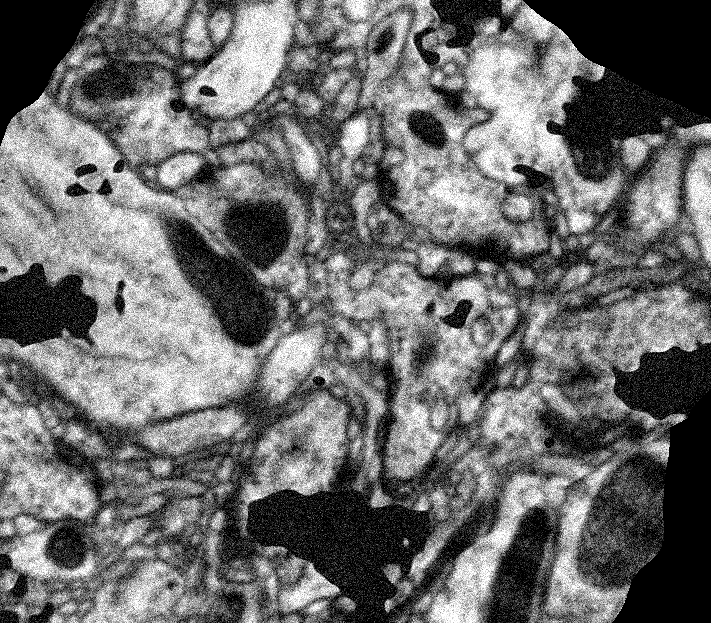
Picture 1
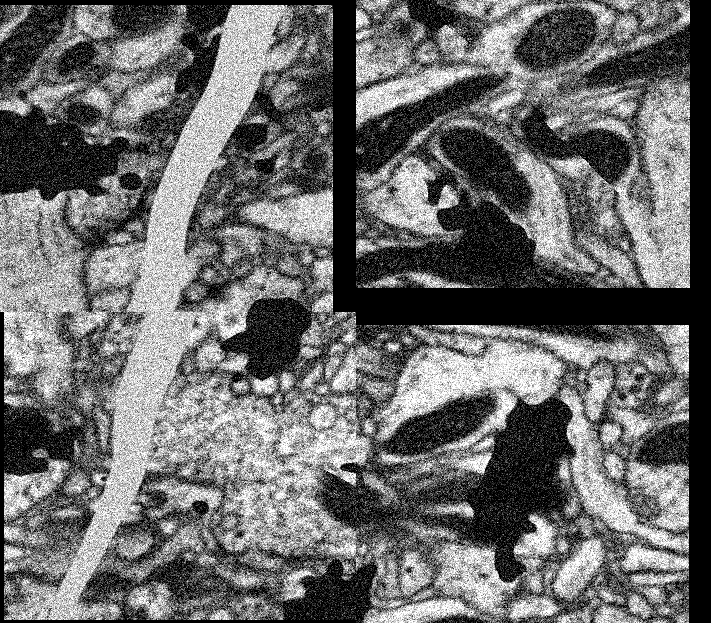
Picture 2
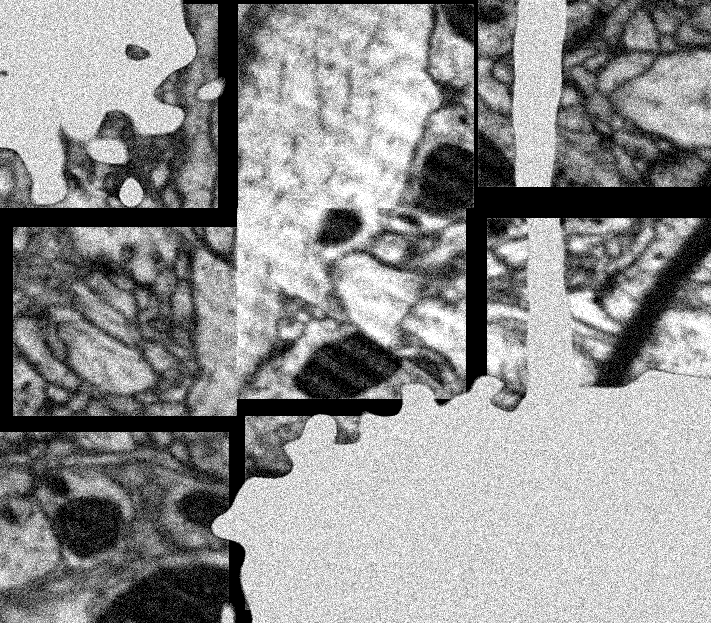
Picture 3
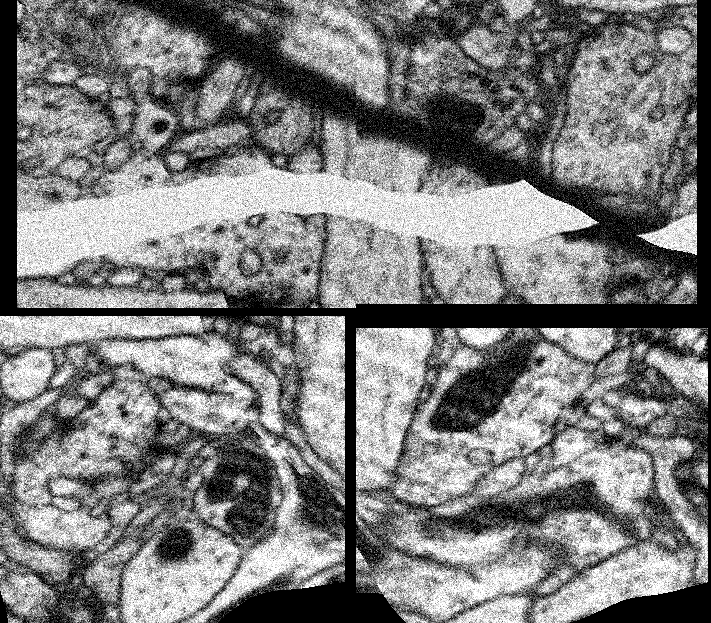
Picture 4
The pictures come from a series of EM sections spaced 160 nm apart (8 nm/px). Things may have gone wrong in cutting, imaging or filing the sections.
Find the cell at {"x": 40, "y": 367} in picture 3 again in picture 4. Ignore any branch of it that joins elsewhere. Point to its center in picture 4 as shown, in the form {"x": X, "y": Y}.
{"x": 226, "y": 415}

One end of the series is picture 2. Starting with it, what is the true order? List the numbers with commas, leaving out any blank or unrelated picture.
2, 4, 3, 1

